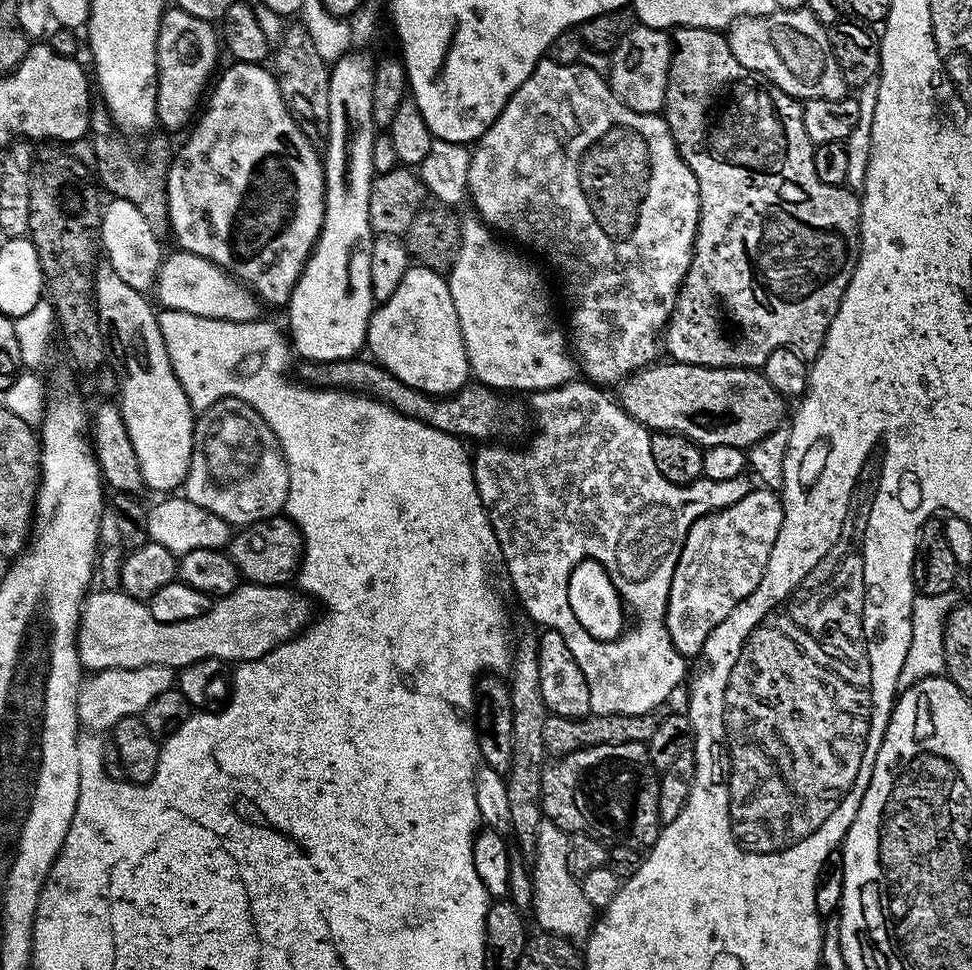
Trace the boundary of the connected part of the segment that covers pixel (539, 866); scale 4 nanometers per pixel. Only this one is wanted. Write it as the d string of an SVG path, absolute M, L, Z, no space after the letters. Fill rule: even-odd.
M545 819L539 821L540 825L536 828L536 861L530 864L532 878L532 908L531 915L536 916L536 920L541 924L539 926L544 930L564 930L560 928L584 928L591 929L594 923L594 912L592 916L592 900L584 893L584 888L579 879L573 876L570 866L568 865L568 855L570 846L568 845L570 836L558 826L554 826Z

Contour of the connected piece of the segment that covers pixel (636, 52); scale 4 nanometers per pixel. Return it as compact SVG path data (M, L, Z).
M635 23L610 53L612 69L606 72L606 79L613 92L630 110L642 114L660 114L664 111L664 99L668 89L670 58L674 55L672 40L662 28L651 28Z

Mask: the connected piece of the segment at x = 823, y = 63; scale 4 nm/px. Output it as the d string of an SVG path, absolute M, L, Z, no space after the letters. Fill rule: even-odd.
M807 7L777 10L769 16L745 17L742 27L742 59L746 70L757 72L801 102L814 98L840 100L849 95L850 89L844 80L844 71L840 69L840 61L831 51L826 50L829 43L825 25Z

